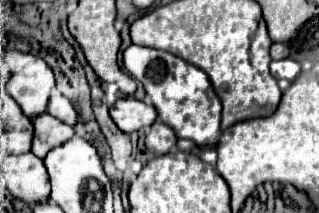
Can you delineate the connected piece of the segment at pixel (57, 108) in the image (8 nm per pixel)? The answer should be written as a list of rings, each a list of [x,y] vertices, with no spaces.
[[[53,90],[53,92],[51,92],[49,104],[47,104],[47,112],[49,112],[51,116],[59,118],[61,122],[69,124],[69,126],[73,126],[73,124],[77,122],[77,112],[73,110],[71,102],[69,102],[63,94],[59,94],[57,90]]]

